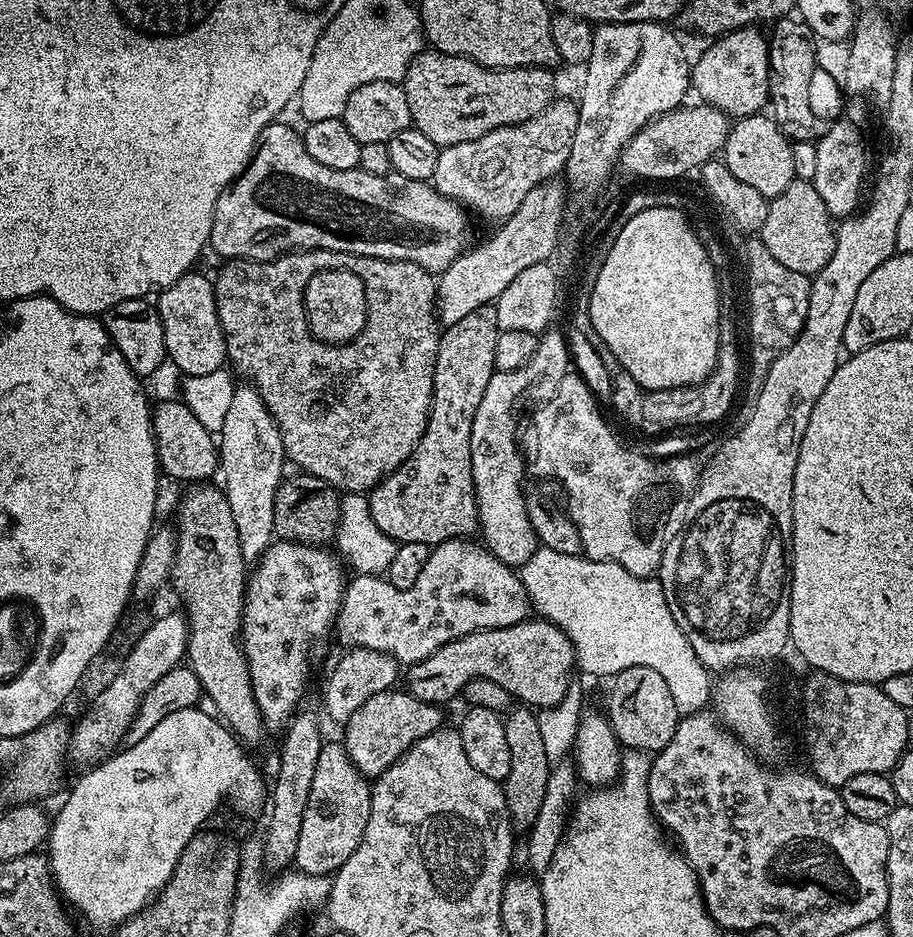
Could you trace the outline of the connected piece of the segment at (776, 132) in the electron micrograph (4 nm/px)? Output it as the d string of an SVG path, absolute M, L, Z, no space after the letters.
M757 114L741 116L729 127L728 137L722 149L724 165L742 182L758 190L758 194L769 198L782 194L786 186L796 179L794 154L789 138L784 135L771 115Z

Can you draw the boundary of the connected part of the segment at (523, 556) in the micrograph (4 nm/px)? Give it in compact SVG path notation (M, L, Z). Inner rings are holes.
M549 330L537 339L534 354L526 366L518 370L492 373L486 391L482 393L482 402L478 402L478 410L474 410L474 426L470 426L470 466L474 474L480 519L478 530L484 534L483 543L490 546L493 556L517 556L517 561L523 562L537 550L536 531L528 517L526 492L520 489L524 460L516 445L516 403L531 384L534 391L550 394L569 371L568 344L562 333Z

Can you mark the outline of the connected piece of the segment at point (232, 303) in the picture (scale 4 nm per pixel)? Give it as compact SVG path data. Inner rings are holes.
M297 250L294 252L285 252L284 255L279 256L276 260L233 260L223 265L225 268L221 270L217 276L214 276L214 287L216 289L216 309L218 310L218 318L220 319L220 325L224 331L226 342L226 350L228 351L227 363L233 364L236 367L234 369L237 377L249 376L251 387L255 388L262 399L266 402L266 406L270 410L270 414L275 418L278 430L282 434L282 442L284 443L284 455L289 461L292 460L297 464L301 473L313 476L314 478L322 478L324 481L335 488L337 492L341 494L368 494L377 484L381 484L385 478L390 475L394 470L398 470L398 466L402 466L402 462L406 462L406 458L410 458L410 454L414 450L414 446L418 446L418 442L422 438L422 434L426 430L428 425L428 415L432 409L432 391L434 390L434 370L436 369L436 355L438 354L438 346L440 345L440 338L442 335L441 325L436 318L436 281L437 277L433 273L428 272L422 266L418 266L414 262L406 262L405 260L383 260L382 258L374 258L373 256L355 256L349 252L326 252L323 250ZM330 268L341 268L346 271L352 271L354 275L362 280L365 284L365 298L368 303L368 313L366 314L365 326L360 333L357 334L354 339L344 344L326 344L318 337L313 336L310 328L308 327L307 314L304 312L304 288L307 286L307 282L312 275L316 272L326 271Z

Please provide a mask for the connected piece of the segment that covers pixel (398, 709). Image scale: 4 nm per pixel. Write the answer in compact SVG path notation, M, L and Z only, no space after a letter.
M389 690L374 694L365 705L360 706L343 725L342 743L350 762L366 778L375 778L394 766L422 738L441 731L444 720L441 705L422 702L406 690Z

